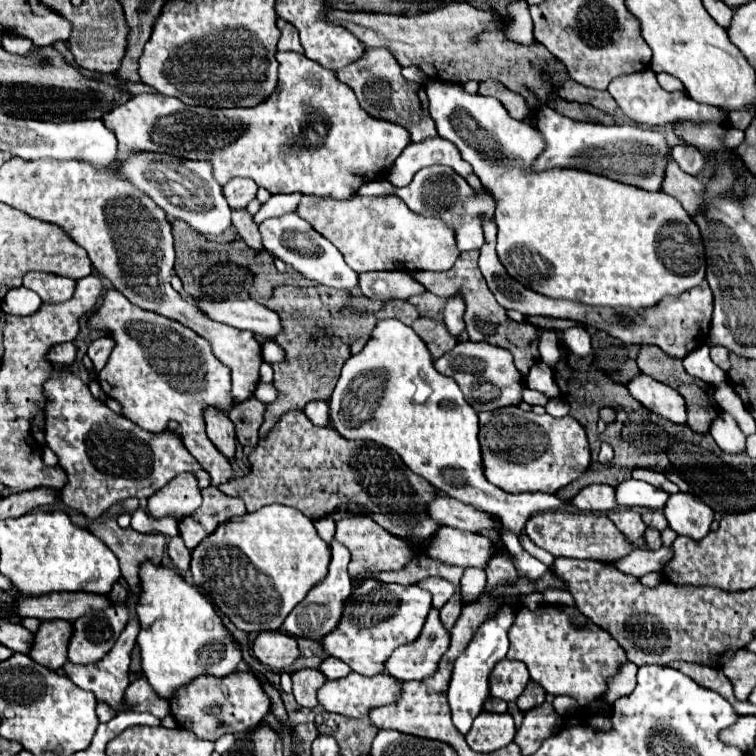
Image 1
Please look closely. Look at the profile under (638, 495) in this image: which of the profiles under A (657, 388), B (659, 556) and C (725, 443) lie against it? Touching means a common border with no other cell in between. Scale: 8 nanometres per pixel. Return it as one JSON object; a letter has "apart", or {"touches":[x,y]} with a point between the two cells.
{"A":"apart","B":"apart","C":"apart"}

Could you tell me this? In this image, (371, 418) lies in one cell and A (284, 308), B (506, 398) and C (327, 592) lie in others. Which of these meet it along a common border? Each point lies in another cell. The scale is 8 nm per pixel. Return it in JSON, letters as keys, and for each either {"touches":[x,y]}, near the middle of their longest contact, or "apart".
{"A":{"touches":[371,334]},"B":{"touches":[456,384]},"C":"apart"}

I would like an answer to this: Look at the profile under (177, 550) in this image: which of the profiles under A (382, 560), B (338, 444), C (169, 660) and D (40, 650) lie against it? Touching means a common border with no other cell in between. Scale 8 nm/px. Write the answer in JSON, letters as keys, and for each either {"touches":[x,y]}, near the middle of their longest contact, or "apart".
{"A":"apart","B":{"touches":[185,544]},"C":{"touches":[177,571]},"D":"apart"}

